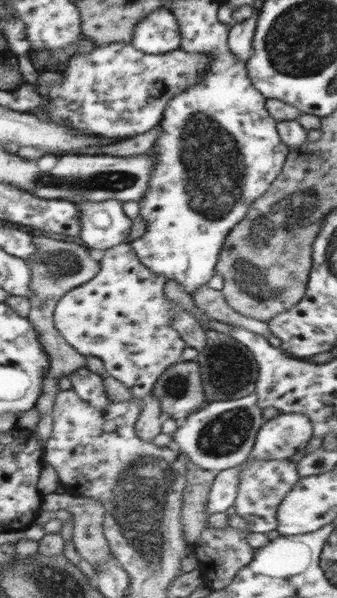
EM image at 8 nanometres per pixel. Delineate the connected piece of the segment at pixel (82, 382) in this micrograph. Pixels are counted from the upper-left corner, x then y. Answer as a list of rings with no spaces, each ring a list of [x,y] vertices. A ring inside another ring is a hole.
[[[87,366],[77,368],[67,378],[71,380],[75,393],[91,407],[106,407],[111,402],[105,393],[104,377],[91,372]]]

